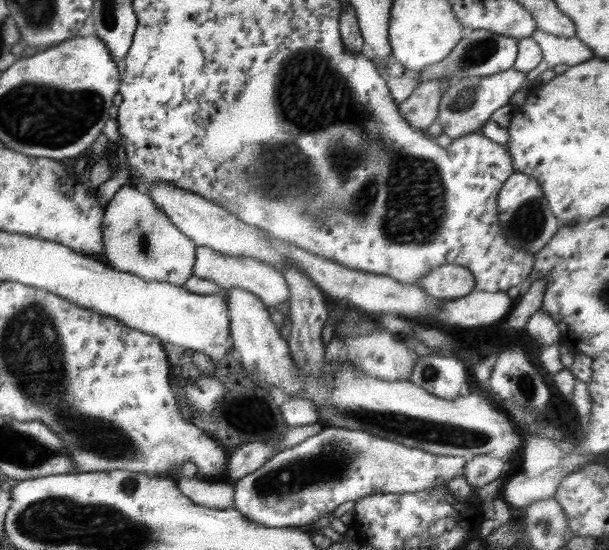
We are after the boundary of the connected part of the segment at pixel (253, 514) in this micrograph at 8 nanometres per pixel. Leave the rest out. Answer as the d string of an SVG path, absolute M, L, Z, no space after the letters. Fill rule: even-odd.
M324 426L319 434L304 440L298 448L288 448L273 454L258 470L235 481L234 510L240 512L244 519L268 528L310 528L318 519L330 517L340 504L348 500L354 502L379 492L422 492L445 486L452 478L463 474L465 462L462 457L433 455L418 448L408 448L394 440L370 436L369 432L358 429ZM282 500L286 500L284 504L290 504L288 512L278 510Z

